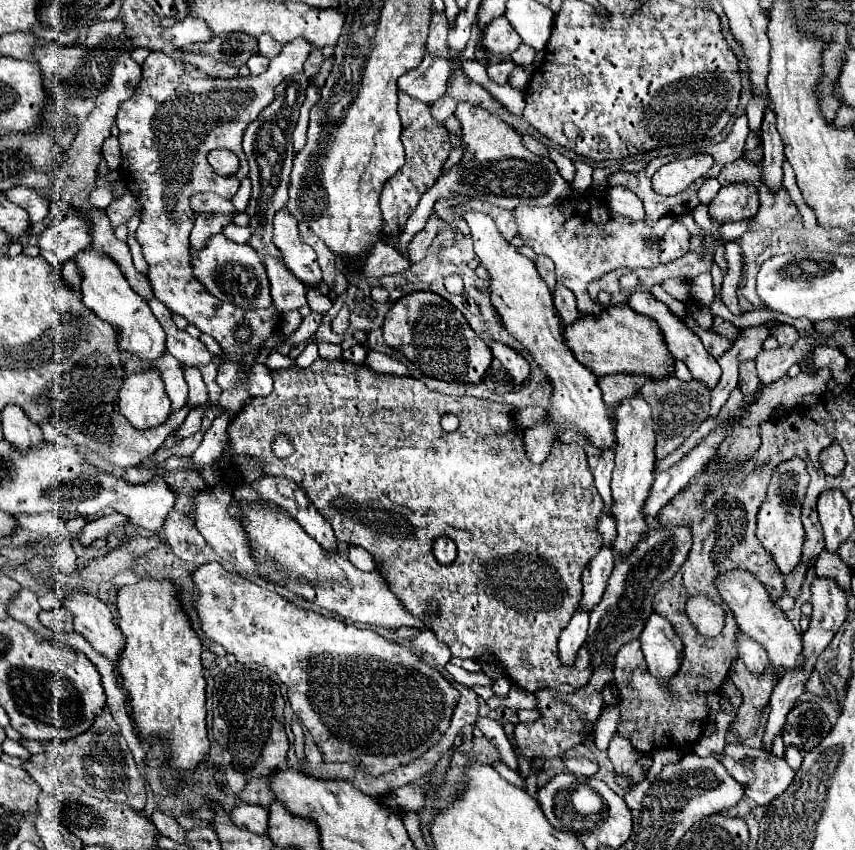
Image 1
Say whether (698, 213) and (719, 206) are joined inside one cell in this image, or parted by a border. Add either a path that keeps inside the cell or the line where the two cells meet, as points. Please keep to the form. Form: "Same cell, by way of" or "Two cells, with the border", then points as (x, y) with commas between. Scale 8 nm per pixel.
Two cells, with the border (707, 205), (708, 215), (710, 216), (710, 219), (714, 221), (714, 223), (722, 225)

